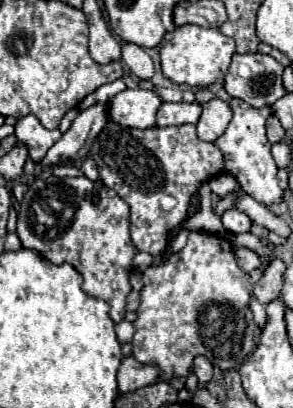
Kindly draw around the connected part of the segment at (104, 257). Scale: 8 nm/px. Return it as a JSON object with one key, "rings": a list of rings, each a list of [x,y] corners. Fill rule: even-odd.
{"rings":[[[37,178],[19,206],[17,236],[21,246],[53,264],[69,262],[83,276],[83,290],[111,306],[113,322],[125,318],[129,276],[137,248],[129,236],[129,206],[103,182],[79,178]]]}

